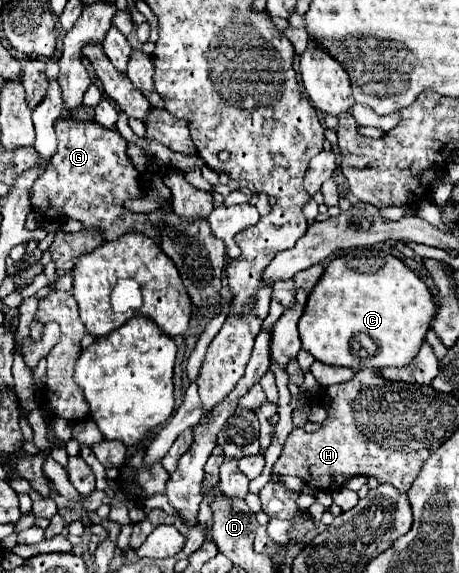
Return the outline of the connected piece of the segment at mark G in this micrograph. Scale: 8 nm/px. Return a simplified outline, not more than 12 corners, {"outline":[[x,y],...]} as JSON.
{"outline":[[57,119],[57,153],[31,189],[41,219],[105,241],[161,243],[119,131]]}

